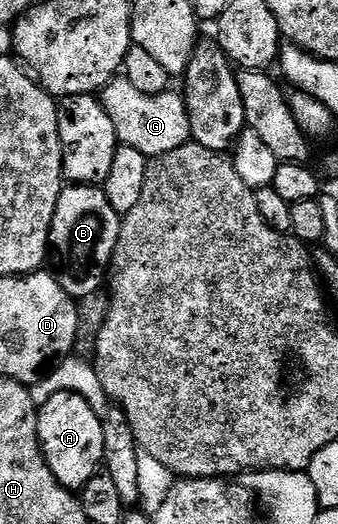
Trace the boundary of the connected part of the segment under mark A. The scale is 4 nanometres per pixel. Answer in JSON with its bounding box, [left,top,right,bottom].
[37,392,105,490]

